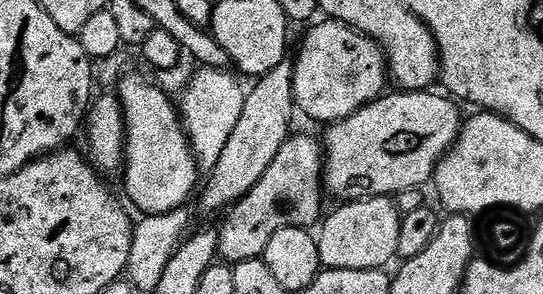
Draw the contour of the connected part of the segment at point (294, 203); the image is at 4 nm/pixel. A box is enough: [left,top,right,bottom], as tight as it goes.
[219,134,326,265]

